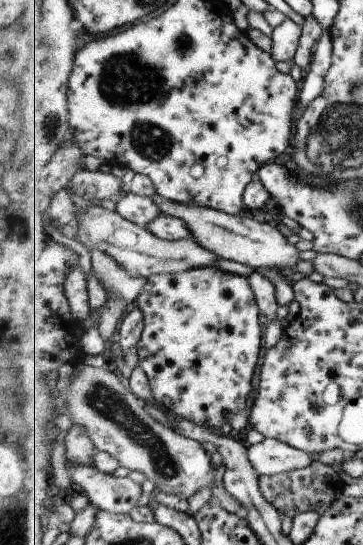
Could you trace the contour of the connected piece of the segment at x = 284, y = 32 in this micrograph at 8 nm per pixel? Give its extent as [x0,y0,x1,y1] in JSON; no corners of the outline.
[271,18,302,61]

